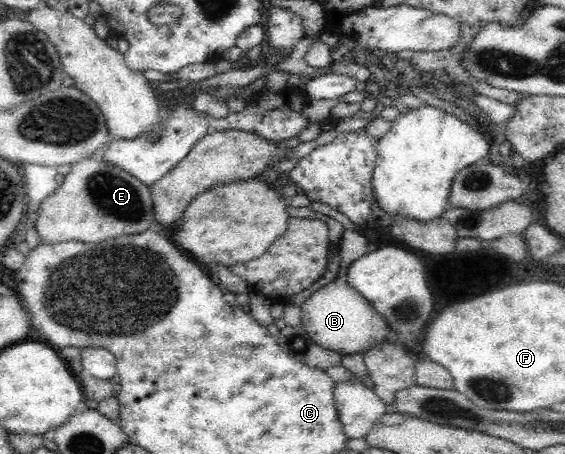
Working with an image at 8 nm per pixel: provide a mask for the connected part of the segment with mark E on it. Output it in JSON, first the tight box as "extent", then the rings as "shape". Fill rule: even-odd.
{"extent":[32,150,155,244],"shape":[[[100,150],[72,165],[59,189],[39,205],[32,224],[43,244],[97,244],[147,231],[155,221],[153,203],[150,189],[127,172],[105,164]]]}

